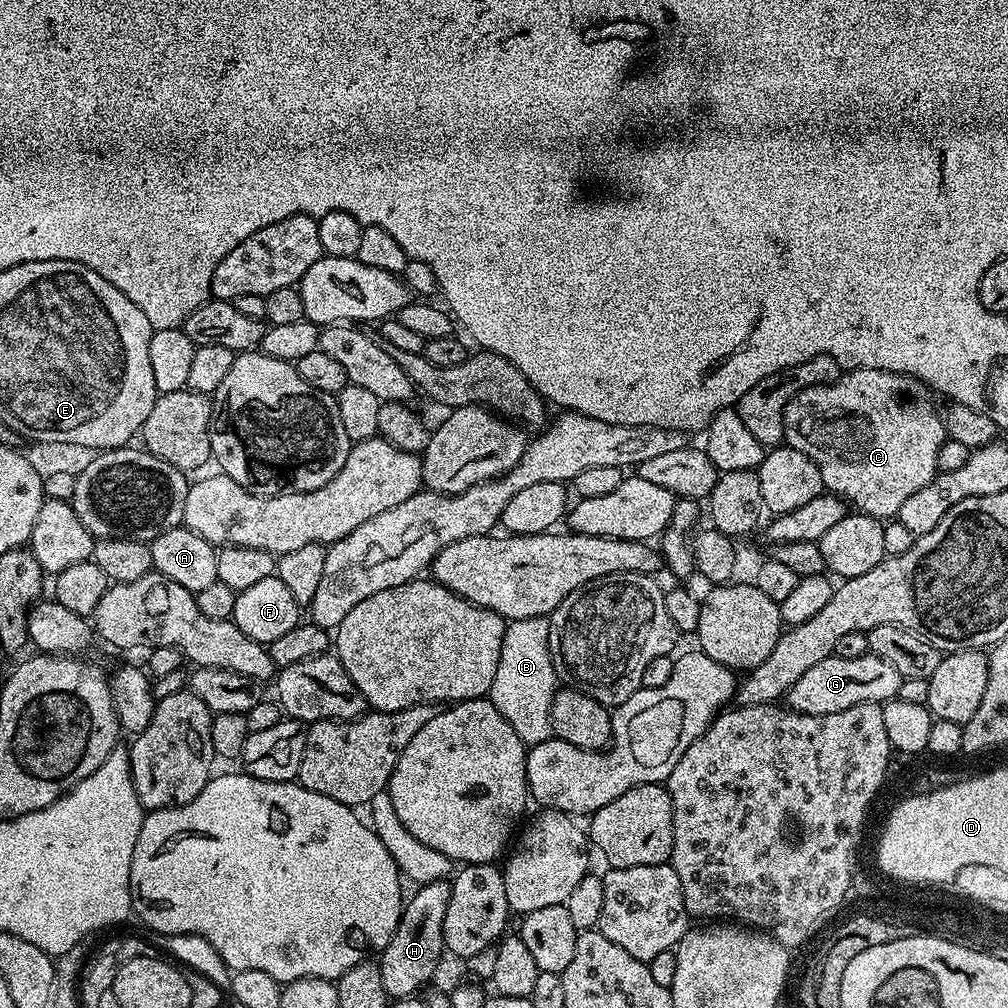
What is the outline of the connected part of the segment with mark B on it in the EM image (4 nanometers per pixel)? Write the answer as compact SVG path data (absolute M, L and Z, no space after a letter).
M546 616L507 621L502 638L502 658L494 674L490 699L514 726L514 734L525 746L553 739L552 703L558 691L558 677L550 658L550 619Z

